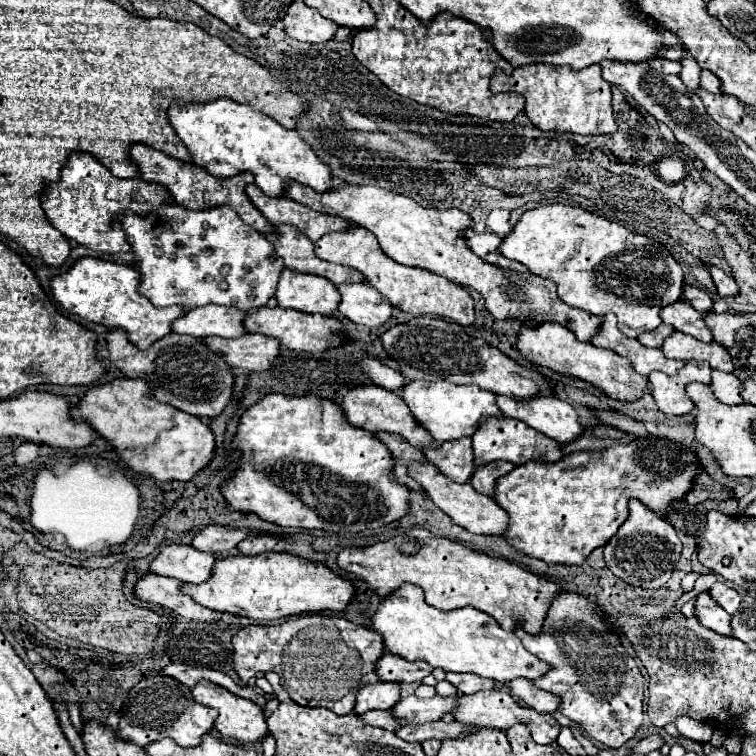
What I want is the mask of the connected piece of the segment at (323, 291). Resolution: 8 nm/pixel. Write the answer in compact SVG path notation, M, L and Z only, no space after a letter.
M283 269L277 283L275 299L277 305L285 309L333 315L341 297L337 287L325 277Z

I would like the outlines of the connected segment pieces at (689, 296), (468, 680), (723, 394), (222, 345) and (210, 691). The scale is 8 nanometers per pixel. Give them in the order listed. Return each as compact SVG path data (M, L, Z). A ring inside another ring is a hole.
M685 285L685 289L683 289L683 299L685 299L693 309L697 309L699 313L707 313L709 309L713 309L713 299L711 299L705 291L701 291L701 289L697 289L697 287Z
M447 673L445 679L449 683L453 683L459 693L465 693L465 695L471 695L471 693L477 693L477 691L493 691L495 689L495 681L489 681L485 677L477 677L473 673Z
M711 371L711 389L713 389L713 395L721 401L721 403L727 403L727 405L739 405L743 403L741 399L741 381L733 375L733 373L721 373L721 371Z
M245 333L237 339L205 337L201 341L205 341L209 349L225 357L225 363L233 369L239 367L245 371L265 371L279 355L279 341L259 333Z
M201 681L199 685L195 685L191 689L191 693L193 693L195 701L199 701L207 707L215 707L219 711L219 717L215 719L215 729L221 733L223 739L235 739L239 743L257 743L269 735L269 725L267 725L267 719L263 715L263 709L257 707L255 703L241 699L241 697L229 693L227 689L213 685L209 681Z

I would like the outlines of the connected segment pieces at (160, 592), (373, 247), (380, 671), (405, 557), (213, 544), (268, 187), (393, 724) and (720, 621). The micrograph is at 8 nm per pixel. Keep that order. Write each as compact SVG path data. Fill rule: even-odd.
M147 573L135 583L135 597L145 603L153 603L159 607L167 607L175 611L177 615L185 619L195 619L195 621L217 621L221 613L197 605L189 595L183 595L179 591L181 581L175 581L171 577L161 577Z
M349 223L349 229L345 229L345 233L327 233L325 237L321 237L315 243L315 253L323 261L347 265L347 267L353 267L359 273L363 273L365 283L373 285L399 311L405 311L411 315L443 317L443 319L451 319L459 325L473 325L473 321L475 321L473 299L465 287L453 283L437 273L429 273L427 269L405 267L405 265L389 259L385 253L381 253L377 237L373 237L373 233L369 233L367 229L361 229L361 225Z
M383 653L377 659L377 669L375 669L375 673L381 681L395 681L395 683L421 681L431 671L433 671L433 667L427 665L425 661L409 663L403 657L397 657L397 655L391 655L391 653Z
M413 527L411 535L399 535L371 547L347 547L337 555L337 565L347 573L357 575L381 597L387 597L401 583L409 581L425 591L429 605L443 611L473 605L495 617L495 621L509 631L515 629L519 619L525 631L539 633L553 595L561 591L559 585L525 571L515 563L471 551L465 545L437 537L421 527Z
M207 525L197 531L193 537L193 547L197 551L207 551L213 555L221 555L223 551L231 551L243 541L249 533L257 533L251 529L231 529L231 527L221 527L221 525Z
M225 97L189 105L175 101L169 107L167 117L169 125L191 153L193 163L205 167L215 177L231 177L241 171L249 171L255 175L255 183L269 197L281 197L289 179L309 185L315 191L327 191L333 187L329 167L293 129L281 127L277 121L253 111L249 105L241 105Z
M369 711L369 713L363 713L361 719L367 721L369 725L377 725L387 731L395 731L399 727L399 723L391 717L391 711Z
M707 591L695 597L695 615L707 629L717 631L719 635L731 635L731 615L725 613Z

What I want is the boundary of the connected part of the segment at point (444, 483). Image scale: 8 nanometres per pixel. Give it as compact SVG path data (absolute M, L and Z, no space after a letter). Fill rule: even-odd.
M411 461L409 467L407 467L407 473L409 477L413 477L421 487L423 491L427 493L427 497L431 497L431 501L441 509L445 511L453 523L465 527L469 533L479 533L479 535L503 535L505 527L507 527L507 513L495 503L493 497L487 497L487 495L481 495L477 493L469 483L455 483L451 479L447 479L445 475L439 473L437 467L433 467L431 463L417 463L417 461Z

